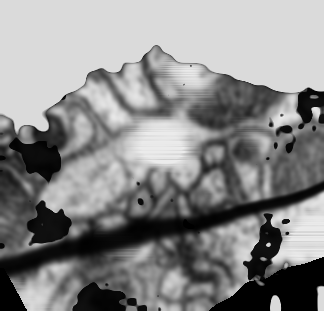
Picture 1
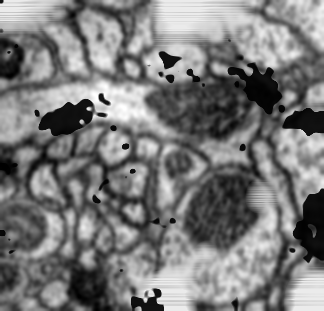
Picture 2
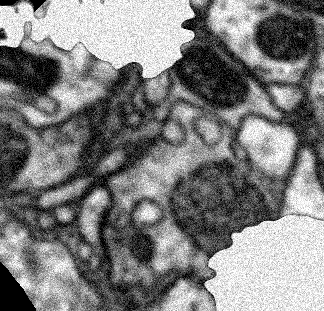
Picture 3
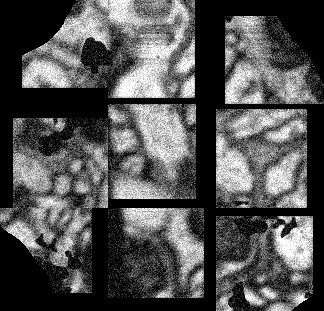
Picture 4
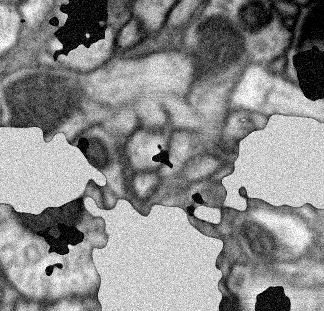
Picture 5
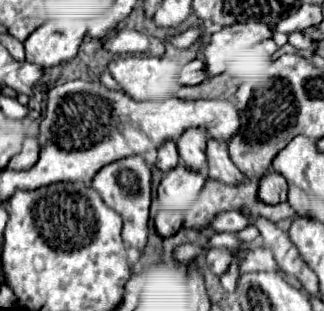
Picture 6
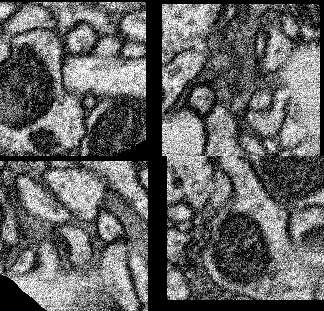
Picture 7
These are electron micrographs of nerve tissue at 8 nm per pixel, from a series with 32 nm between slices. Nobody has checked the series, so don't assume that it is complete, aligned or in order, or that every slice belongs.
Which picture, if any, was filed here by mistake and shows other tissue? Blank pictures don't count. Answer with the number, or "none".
3

